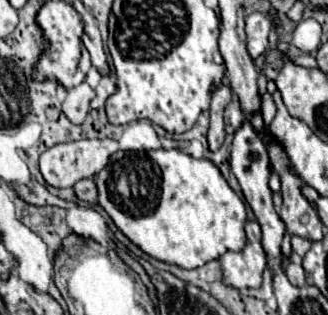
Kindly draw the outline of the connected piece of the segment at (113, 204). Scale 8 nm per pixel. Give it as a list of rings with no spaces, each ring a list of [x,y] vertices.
[[[173,148],[173,150],[151,150],[149,154],[131,154],[131,152],[115,152],[113,156],[111,156],[111,160],[109,160],[109,164],[95,176],[95,182],[97,182],[97,188],[99,188],[99,206],[111,216],[111,220],[115,222],[115,226],[135,244],[135,246],[139,246],[145,254],[149,254],[149,256],[153,256],[153,258],[157,258],[157,260],[161,260],[161,262],[167,262],[167,264],[175,264],[175,266],[179,266],[179,268],[199,268],[199,266],[203,266],[203,264],[207,264],[207,262],[211,262],[211,260],[217,260],[219,256],[223,256],[225,252],[229,252],[229,250],[235,250],[235,252],[239,252],[239,250],[243,250],[243,246],[245,246],[245,232],[243,232],[243,224],[245,224],[245,220],[247,220],[247,212],[245,212],[245,202],[229,188],[229,184],[225,182],[225,178],[221,176],[221,172],[219,172],[219,168],[213,164],[213,162],[209,162],[209,160],[197,160],[197,158],[193,158],[193,156],[189,156],[189,154],[185,154],[185,152],[181,152],[181,150],[177,150],[177,148]]]

